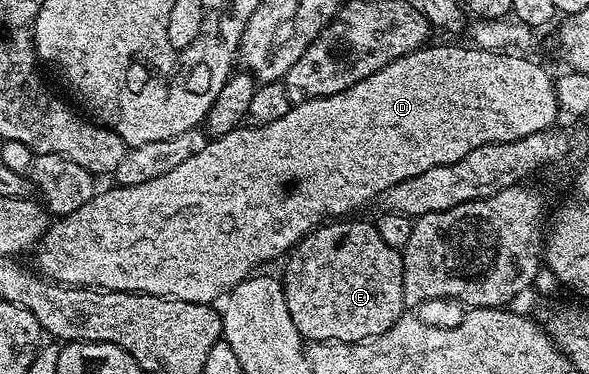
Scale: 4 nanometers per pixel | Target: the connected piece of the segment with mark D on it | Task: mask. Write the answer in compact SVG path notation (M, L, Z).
M437 44L426 46L424 48L416 48L411 54L407 54L403 58L395 58L395 62L391 62L387 66L383 66L383 70L375 70L375 74L371 74L371 78L363 78L363 82L355 82L355 86L351 86L347 90L343 90L339 94L331 94L330 96L320 96L317 100L308 100L302 104L294 104L287 110L287 114L283 114L283 118L278 118L276 122L271 122L267 126L259 126L254 128L252 126L242 126L231 130L227 134L210 139L200 148L199 151L191 158L187 158L187 162L182 162L181 165L175 166L175 170L170 170L169 173L163 174L159 178L151 178L151 182L139 182L139 186L127 186L126 188L120 186L112 186L106 192L98 191L91 198L91 202L87 202L87 206L79 206L79 210L75 210L75 214L70 216L63 216L54 219L50 223L49 229L41 237L36 249L37 267L36 271L44 276L50 282L58 284L73 284L76 288L99 288L106 292L142 292L144 296L165 296L169 300L182 300L183 302L199 302L200 304L213 304L220 301L234 286L239 282L246 280L248 276L254 271L256 264L261 264L264 260L273 260L276 256L284 257L286 253L296 246L299 241L309 235L314 228L318 227L322 222L328 221L330 218L345 218L353 212L356 208L361 208L364 204L369 204L376 201L387 190L391 190L391 186L399 186L399 182L407 182L407 178L415 178L415 174L423 174L423 170L431 170L431 166L447 166L451 162L459 162L467 154L471 154L471 150L475 150L479 146L487 146L495 142L511 142L519 138L527 138L527 134L535 134L536 132L548 132L554 127L553 124L559 119L559 109L556 102L556 90L554 88L554 77L548 76L539 65L533 60L528 60L530 57L525 54L518 54L515 56L508 56L505 52L488 52L482 48L475 48L466 46L460 48L457 44Z

